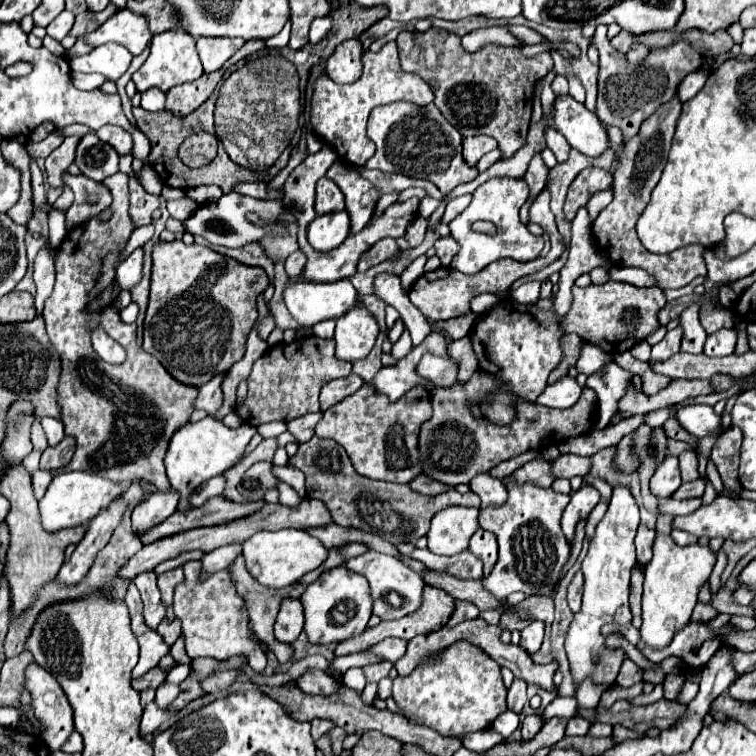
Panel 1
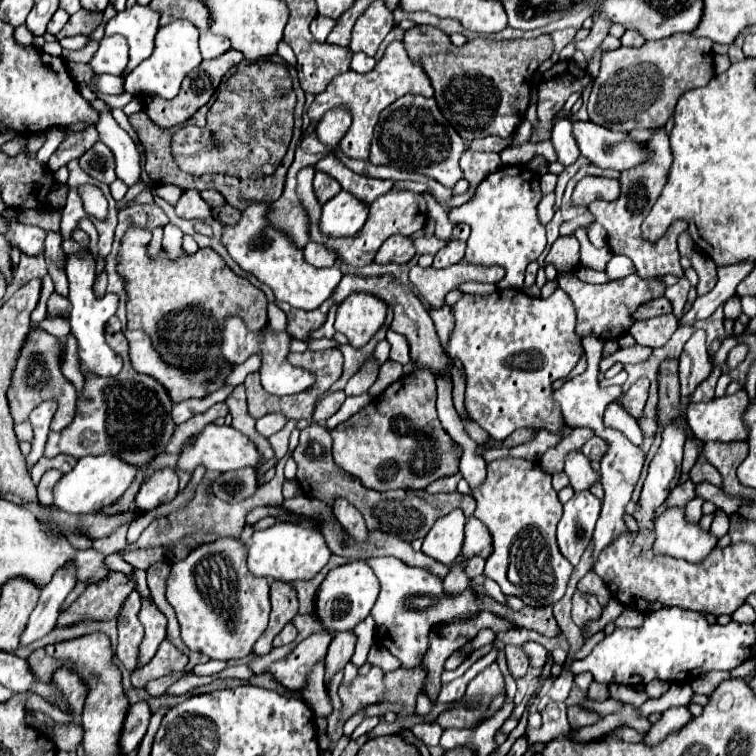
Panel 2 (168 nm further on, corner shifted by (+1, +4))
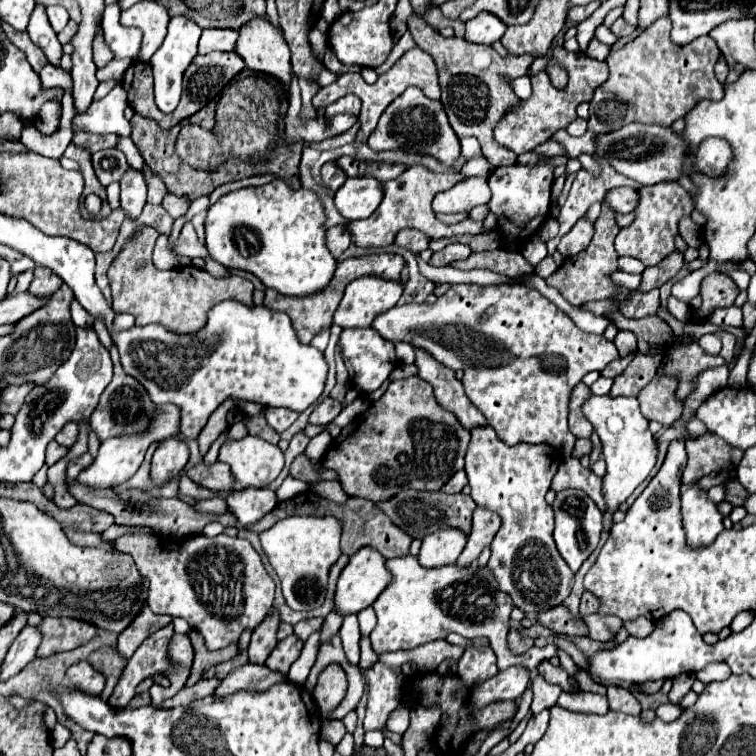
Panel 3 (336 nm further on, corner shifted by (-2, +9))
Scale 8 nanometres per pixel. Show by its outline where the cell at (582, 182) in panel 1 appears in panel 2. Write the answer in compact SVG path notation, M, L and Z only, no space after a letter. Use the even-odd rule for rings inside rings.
M584 177L576 183L572 201L574 205L590 205L596 199L614 201L620 195L620 185L616 179L608 177Z

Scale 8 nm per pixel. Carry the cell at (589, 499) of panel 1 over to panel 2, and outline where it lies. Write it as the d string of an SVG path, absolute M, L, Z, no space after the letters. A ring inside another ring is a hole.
M590 491L574 493L574 497L564 505L564 515L558 523L558 547L562 555L576 567L580 555L592 541L594 523L600 515L600 499Z

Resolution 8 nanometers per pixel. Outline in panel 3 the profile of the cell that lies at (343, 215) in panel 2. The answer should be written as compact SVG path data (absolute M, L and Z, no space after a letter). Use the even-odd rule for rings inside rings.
M373 176L347 178L345 184L335 192L335 206L339 214L347 220L363 220L383 200L383 184Z

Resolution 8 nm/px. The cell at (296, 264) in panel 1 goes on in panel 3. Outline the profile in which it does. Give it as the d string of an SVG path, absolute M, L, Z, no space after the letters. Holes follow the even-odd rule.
M333 226L327 230L327 248L335 258L339 258L339 254L349 244L351 244L351 234L349 230L345 230L345 226Z

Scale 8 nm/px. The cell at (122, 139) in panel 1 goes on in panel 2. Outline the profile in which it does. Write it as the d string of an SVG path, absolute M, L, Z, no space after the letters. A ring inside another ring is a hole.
M100 113L100 121L96 123L100 133L100 141L114 153L116 157L116 175L126 185L132 185L140 179L140 153L132 137L114 121L110 113Z

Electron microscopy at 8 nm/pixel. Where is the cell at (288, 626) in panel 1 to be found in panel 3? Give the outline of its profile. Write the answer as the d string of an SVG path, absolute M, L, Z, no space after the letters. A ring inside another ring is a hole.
M293 634L287 636L285 640L277 642L275 650L271 652L271 656L267 658L267 668L275 670L275 672L281 672L283 676L287 676L291 664L299 658L301 654L301 648L303 648L303 642L299 638L295 638Z

